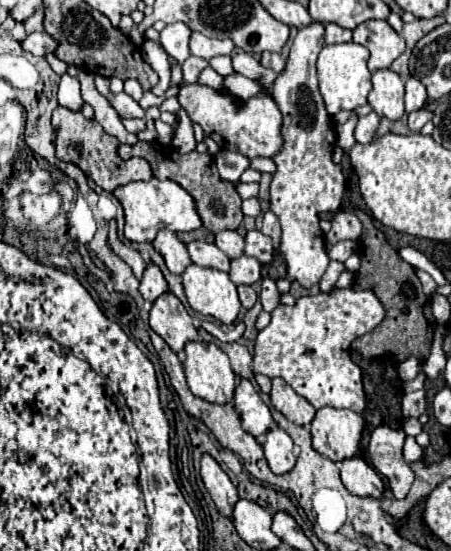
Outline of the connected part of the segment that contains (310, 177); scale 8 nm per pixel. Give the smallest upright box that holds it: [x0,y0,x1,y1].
[271,24,345,288]

